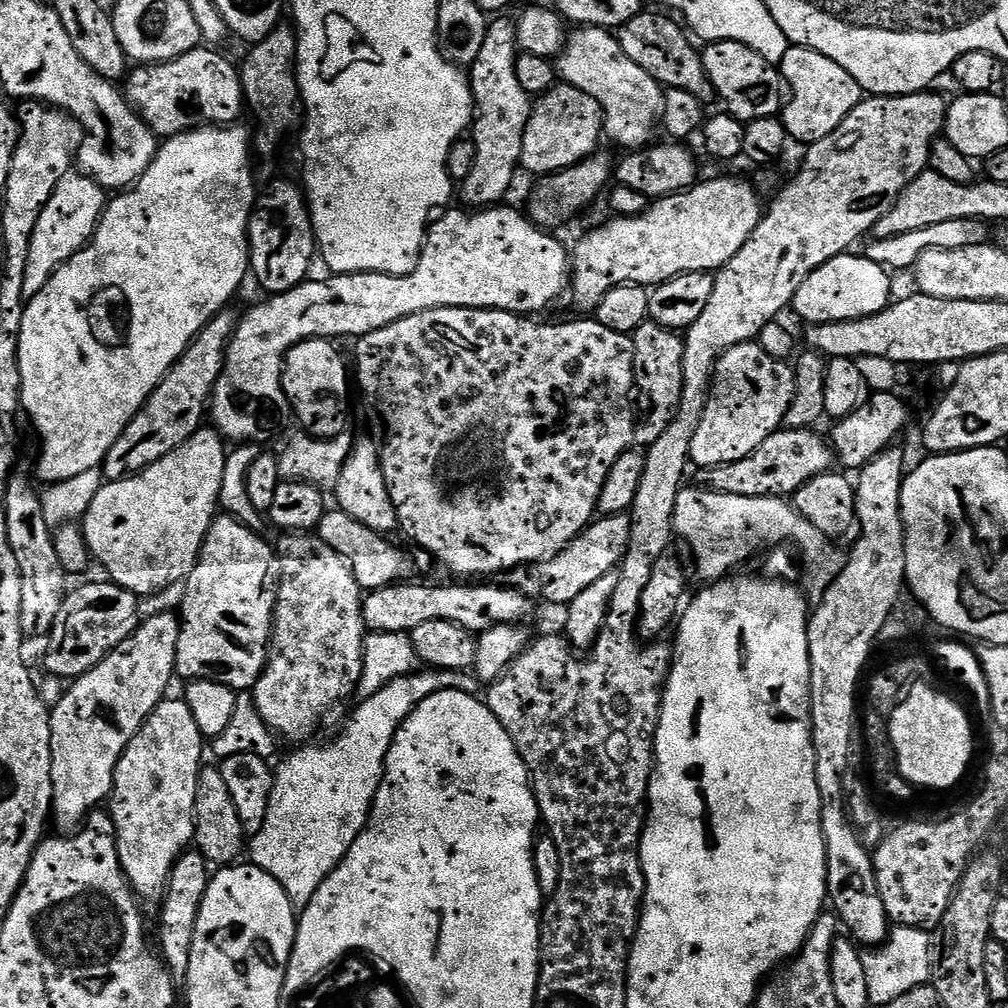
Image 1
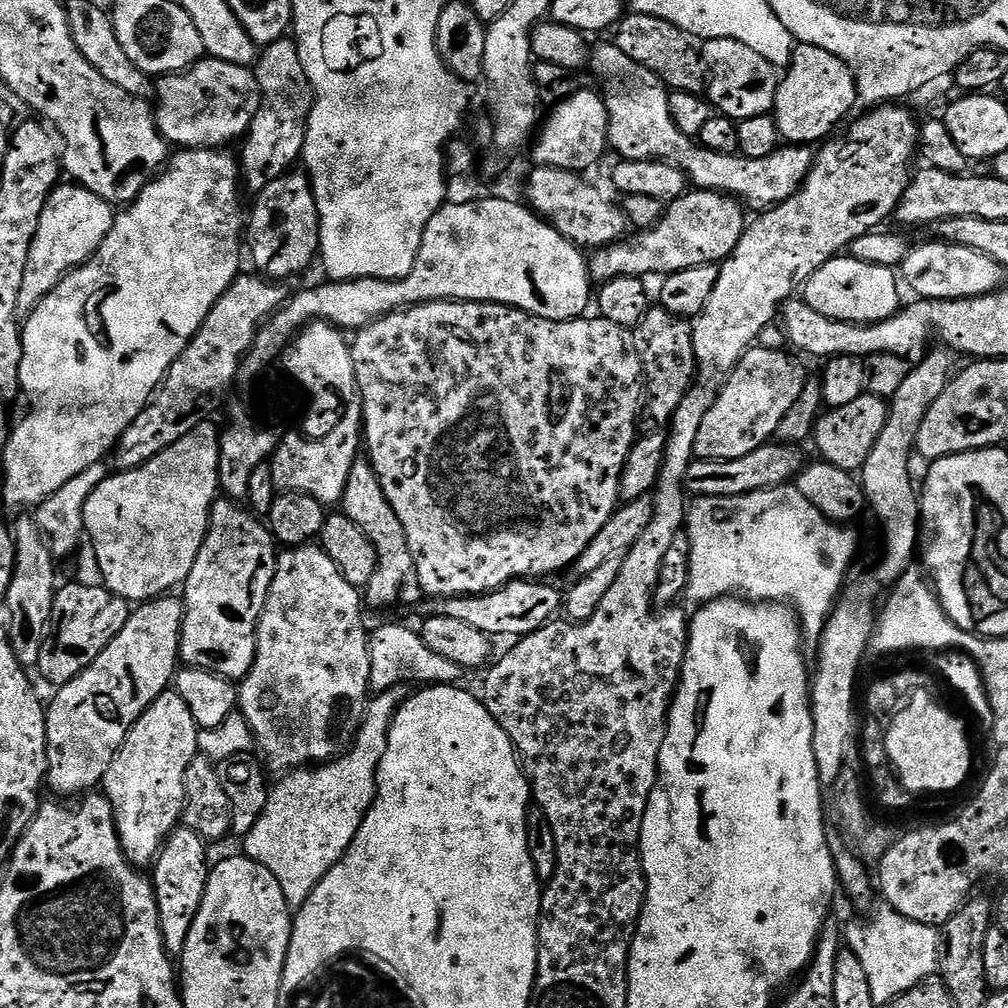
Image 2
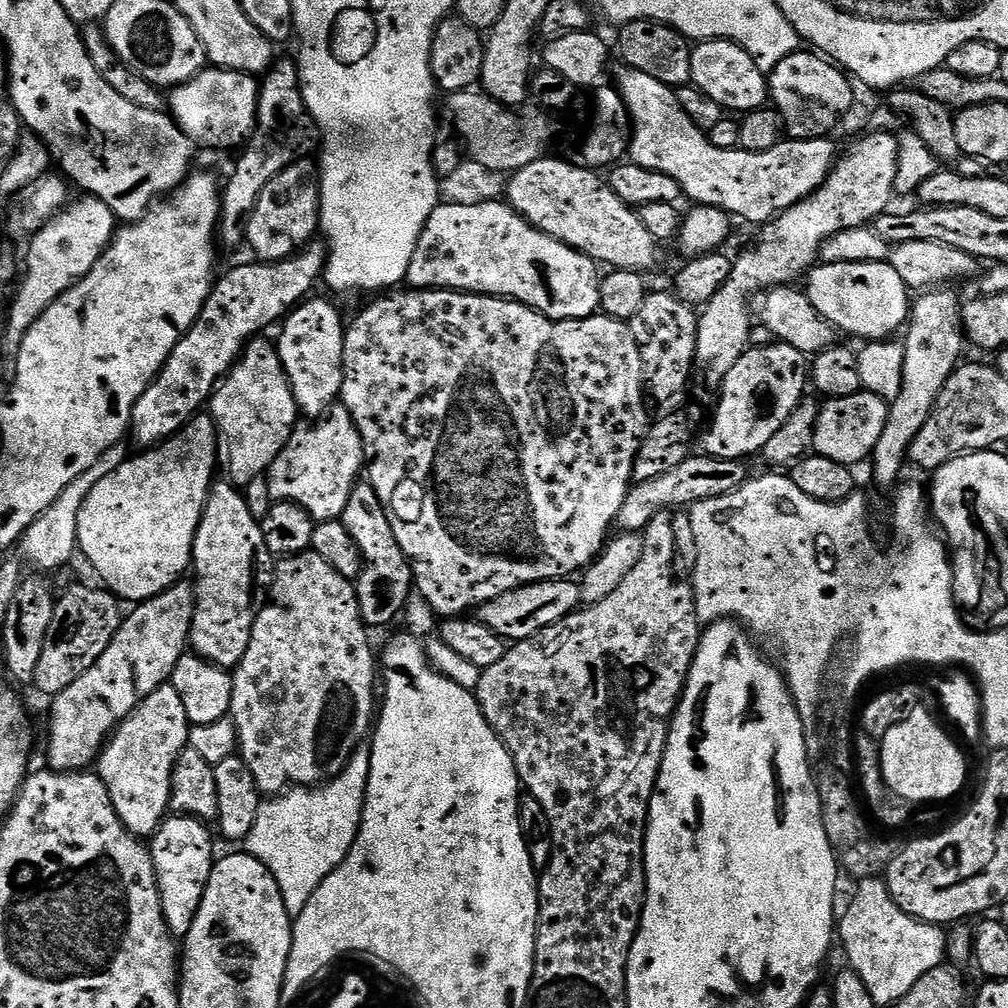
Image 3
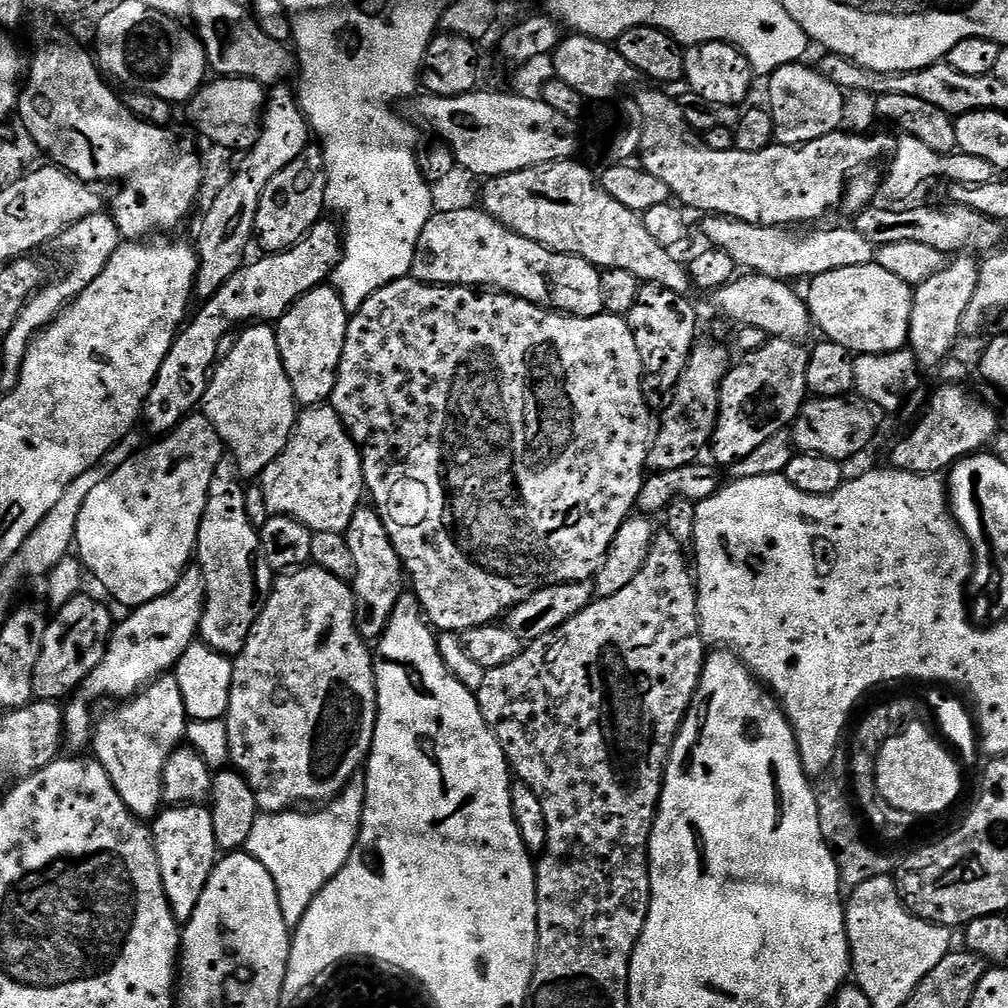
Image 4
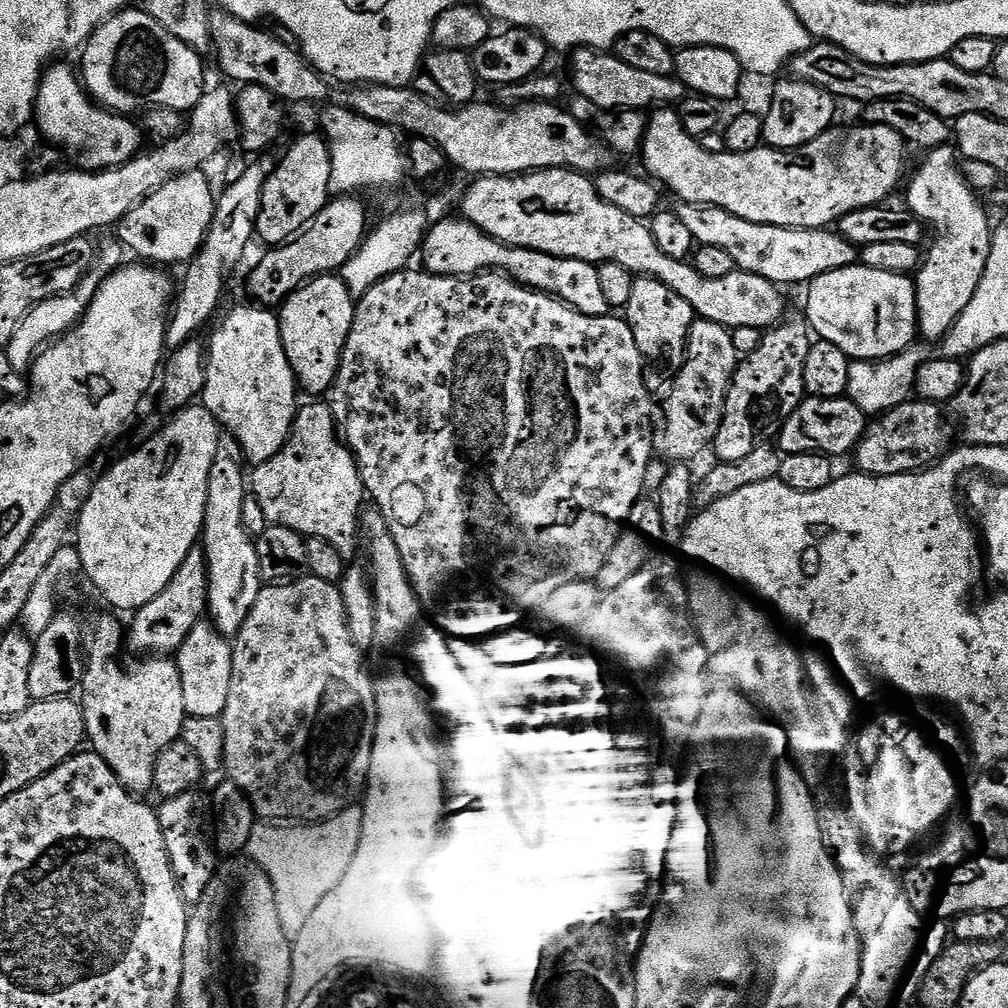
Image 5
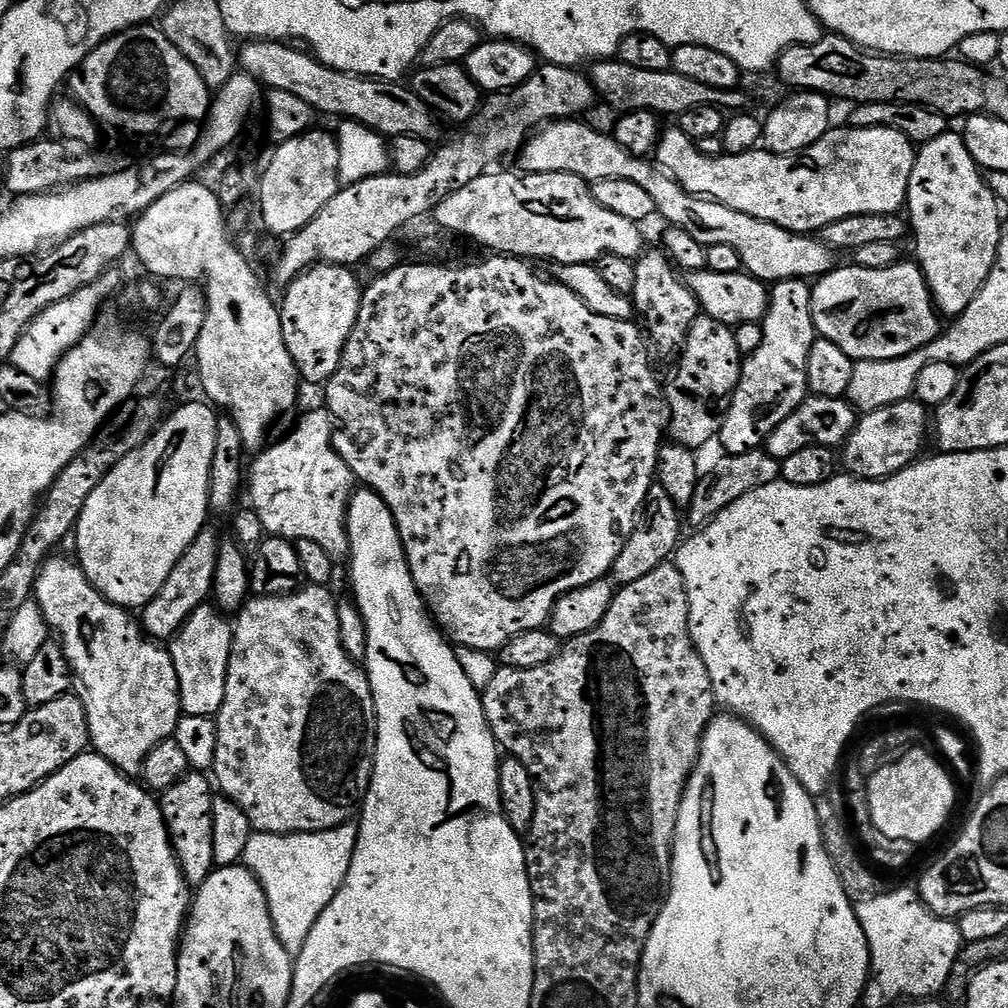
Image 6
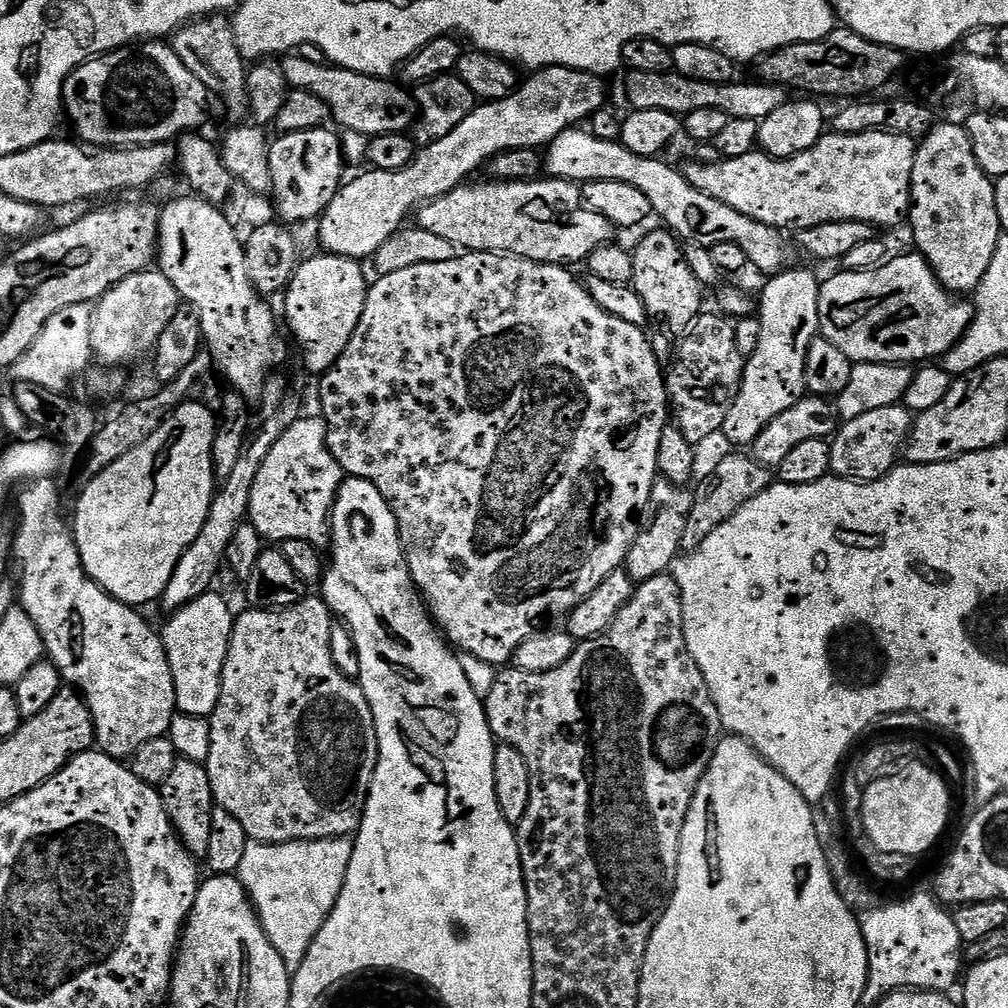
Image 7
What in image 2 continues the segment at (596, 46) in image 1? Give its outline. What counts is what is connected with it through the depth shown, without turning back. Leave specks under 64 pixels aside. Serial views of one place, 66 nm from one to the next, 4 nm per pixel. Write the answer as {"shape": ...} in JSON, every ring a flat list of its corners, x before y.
{"shape":[[615,42,600,44,597,48,595,45,591,49,591,68,600,79,599,87,608,107,608,142,620,160,665,160,667,164,681,168,697,189,723,192,755,210,775,208,786,202,786,198,804,184,812,168,814,152,808,146,781,146,766,158,714,154,714,150,706,150,680,127,674,115,673,101,672,104,668,101,669,85,634,62,634,58,626,58]]}

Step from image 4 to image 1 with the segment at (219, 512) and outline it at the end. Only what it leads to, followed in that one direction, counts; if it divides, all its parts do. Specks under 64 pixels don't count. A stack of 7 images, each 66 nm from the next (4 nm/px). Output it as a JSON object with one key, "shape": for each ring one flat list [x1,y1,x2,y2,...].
{"shape":[[230,515,213,519,196,565,183,585,184,605,178,608,177,677,185,676,188,682,216,680,240,694,255,688,268,664,276,590,280,586,276,549,260,535]]}

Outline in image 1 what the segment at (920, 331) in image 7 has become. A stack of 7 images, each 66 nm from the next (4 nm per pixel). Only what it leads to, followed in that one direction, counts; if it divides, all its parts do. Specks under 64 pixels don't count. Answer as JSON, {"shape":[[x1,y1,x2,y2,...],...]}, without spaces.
{"shape":[[852,255,836,256,830,262,818,266,818,270,814,270,806,278,806,282,798,286,790,308,806,320,807,325,866,318,888,307,894,296,892,280,888,277,891,275,881,264,869,260,867,255]]}

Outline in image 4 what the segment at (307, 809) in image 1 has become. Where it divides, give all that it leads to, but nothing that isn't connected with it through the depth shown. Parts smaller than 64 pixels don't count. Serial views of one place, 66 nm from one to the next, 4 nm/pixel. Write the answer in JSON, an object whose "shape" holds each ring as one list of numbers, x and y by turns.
{"shape":[[353,782,335,800,319,810,257,815,246,850,262,862,266,870,270,870,270,878,274,878,274,886,278,890,278,906,282,906,282,918,286,918,288,929,294,930,300,925,306,910,310,910,310,902,314,902,326,882,330,882,330,878,346,866,360,833,363,813,364,789]]}

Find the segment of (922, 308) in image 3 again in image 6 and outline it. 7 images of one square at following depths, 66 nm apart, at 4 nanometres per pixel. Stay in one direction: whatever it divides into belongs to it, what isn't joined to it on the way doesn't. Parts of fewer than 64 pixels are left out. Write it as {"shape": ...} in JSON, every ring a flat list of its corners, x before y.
{"shape":[[959,131,943,132,938,138,919,145,914,170,910,174,906,219,911,235,916,235,915,263,920,266,920,273,928,283,932,295,932,303,936,305,937,313,941,317,961,316,966,306,974,302,978,290,982,290,986,278,990,278,990,270,994,266,1000,245,1000,212,1000,201,988,185,980,165,974,162,970,150,966,150,966,142]]}

